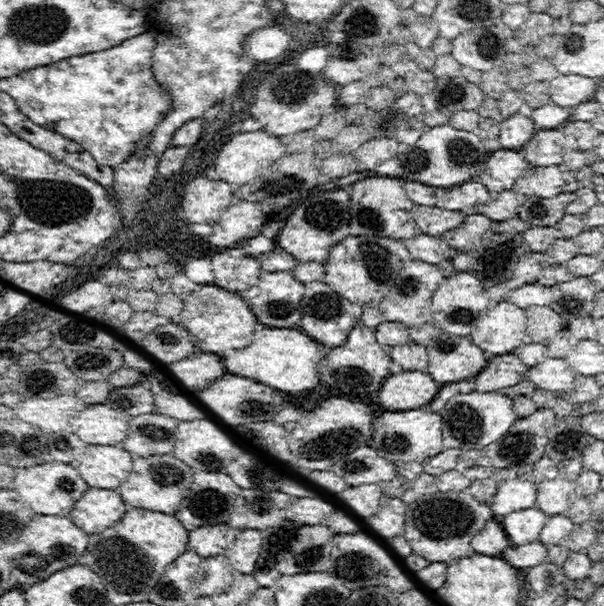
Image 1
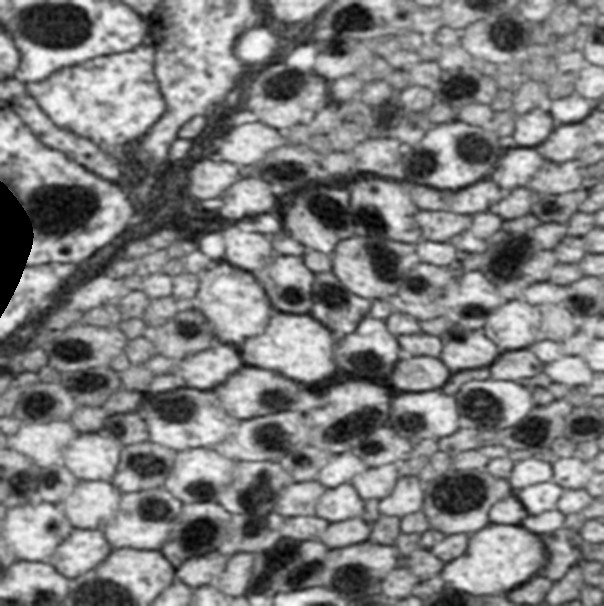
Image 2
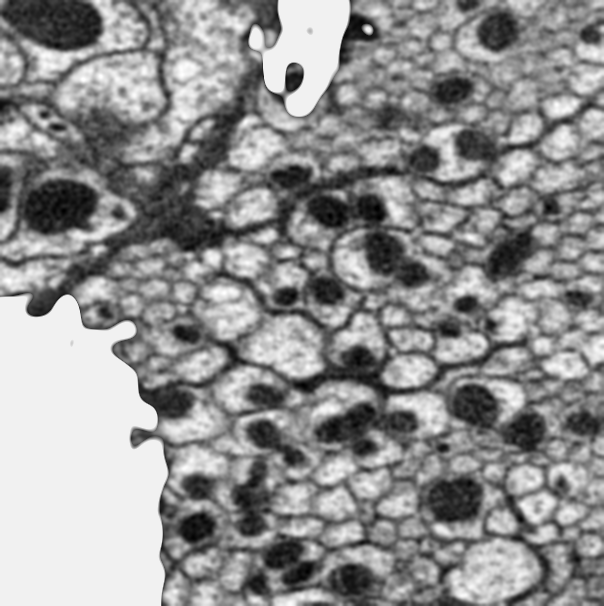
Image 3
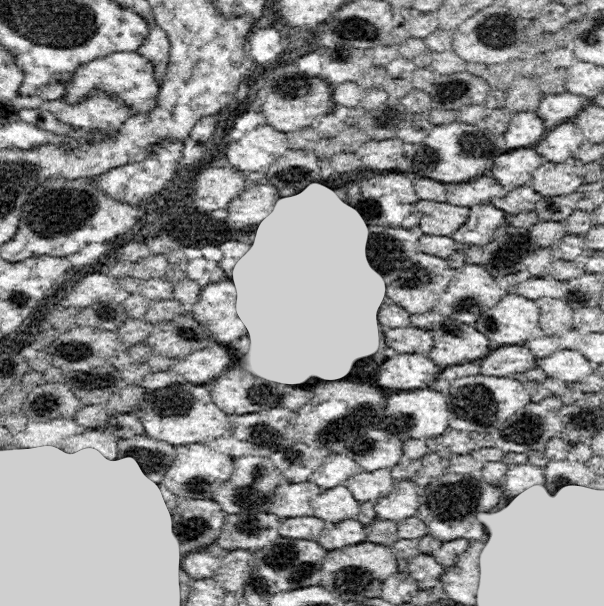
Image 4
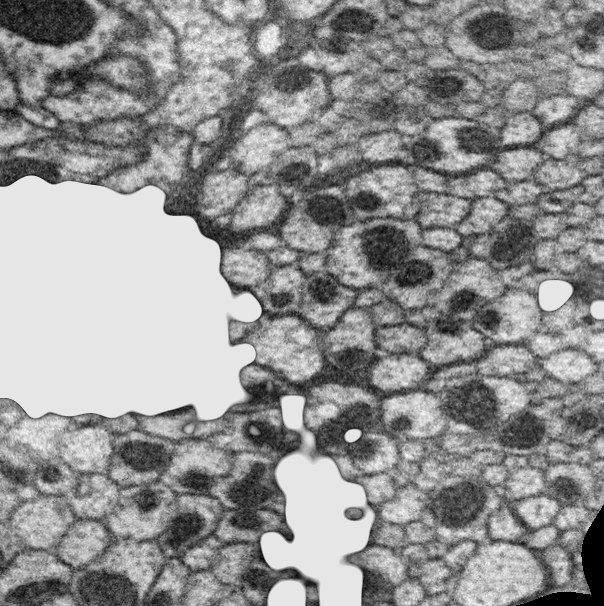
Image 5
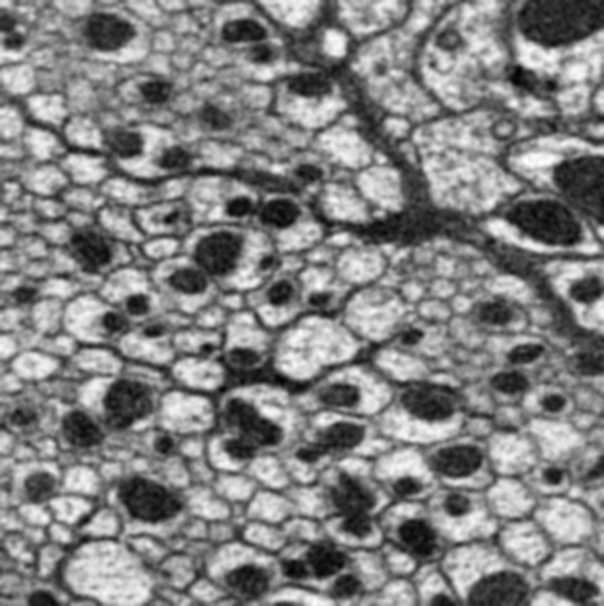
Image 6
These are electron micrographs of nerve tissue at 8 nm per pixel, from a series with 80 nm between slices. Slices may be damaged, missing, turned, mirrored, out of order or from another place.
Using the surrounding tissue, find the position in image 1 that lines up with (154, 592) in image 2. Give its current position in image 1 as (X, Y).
(168, 556)

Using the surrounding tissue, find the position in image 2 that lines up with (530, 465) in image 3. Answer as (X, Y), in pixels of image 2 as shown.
(535, 460)

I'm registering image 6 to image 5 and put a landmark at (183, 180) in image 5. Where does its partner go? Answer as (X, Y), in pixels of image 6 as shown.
(424, 175)

